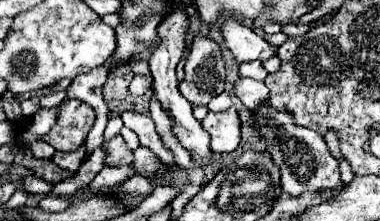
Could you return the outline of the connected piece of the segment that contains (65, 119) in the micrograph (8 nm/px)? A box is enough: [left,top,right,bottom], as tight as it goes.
[54,99,94,151]

